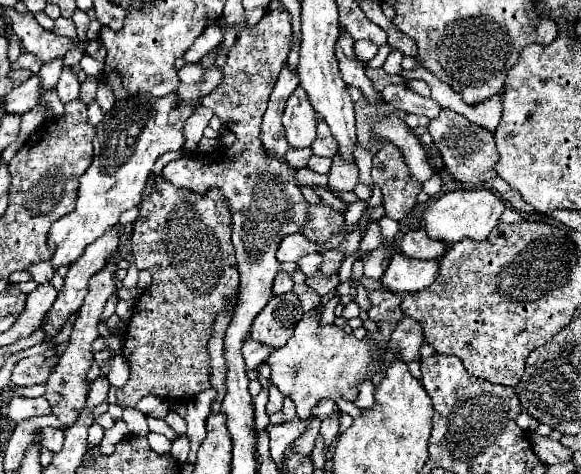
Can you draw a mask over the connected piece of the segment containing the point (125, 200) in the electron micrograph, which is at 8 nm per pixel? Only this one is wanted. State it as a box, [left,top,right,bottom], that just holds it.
[48,95,198,269]

